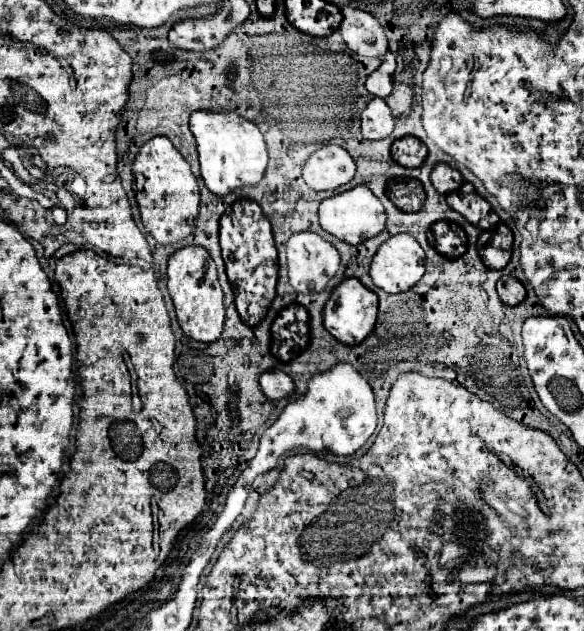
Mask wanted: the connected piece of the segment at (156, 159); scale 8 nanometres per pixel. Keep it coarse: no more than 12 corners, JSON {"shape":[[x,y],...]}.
{"shape":[[167,136],[139,148],[135,200],[159,244],[185,240],[199,188]]}

